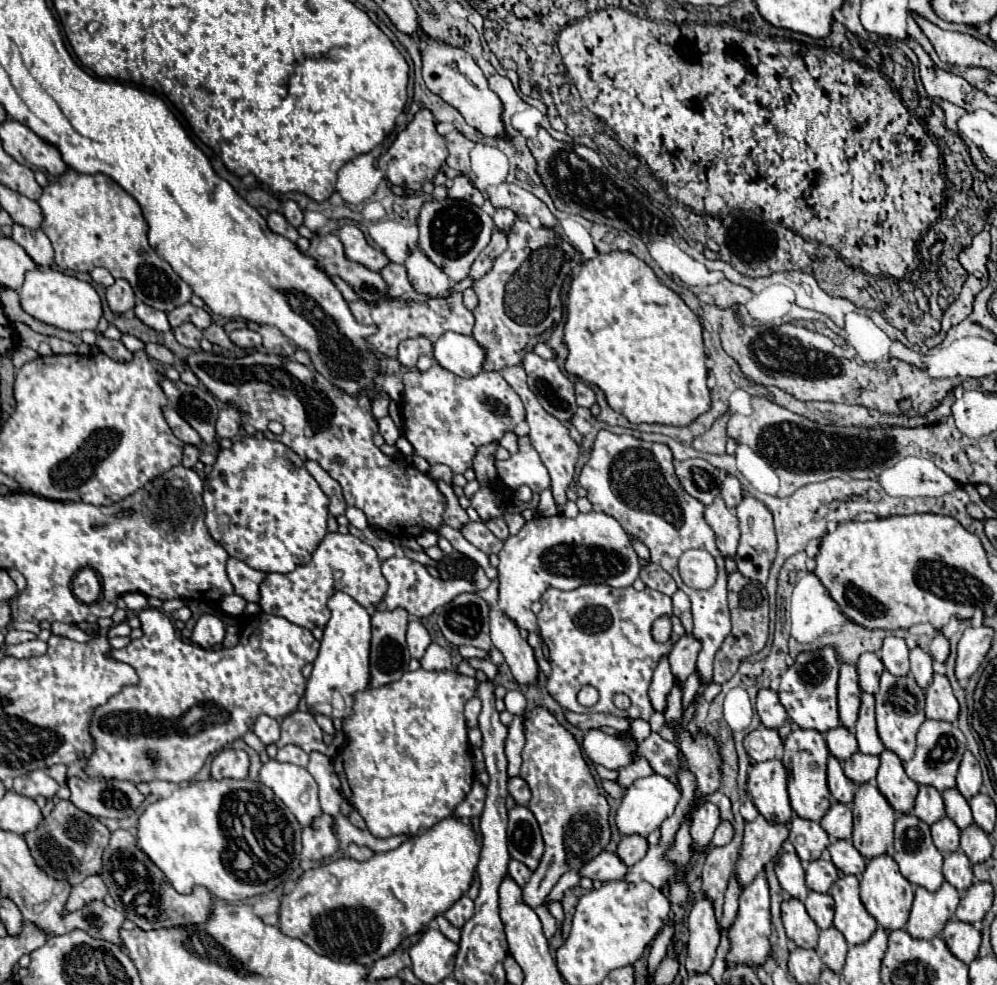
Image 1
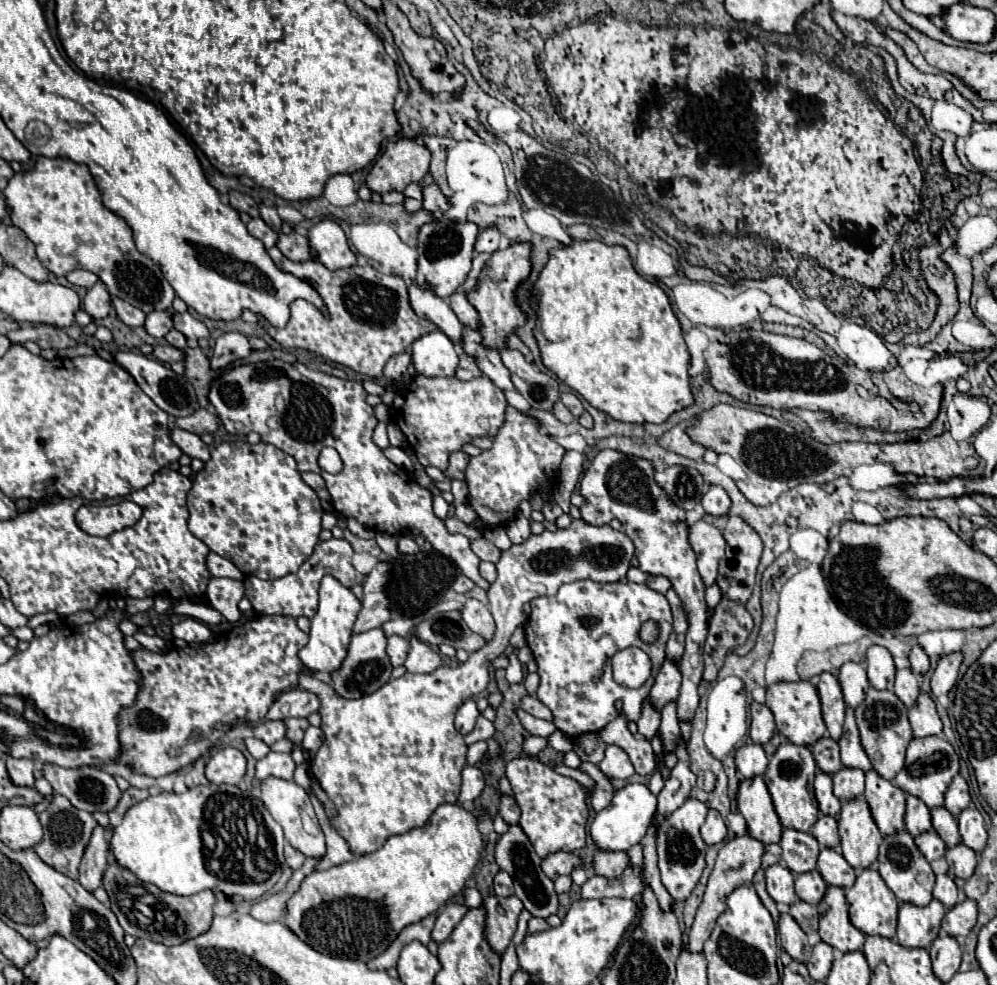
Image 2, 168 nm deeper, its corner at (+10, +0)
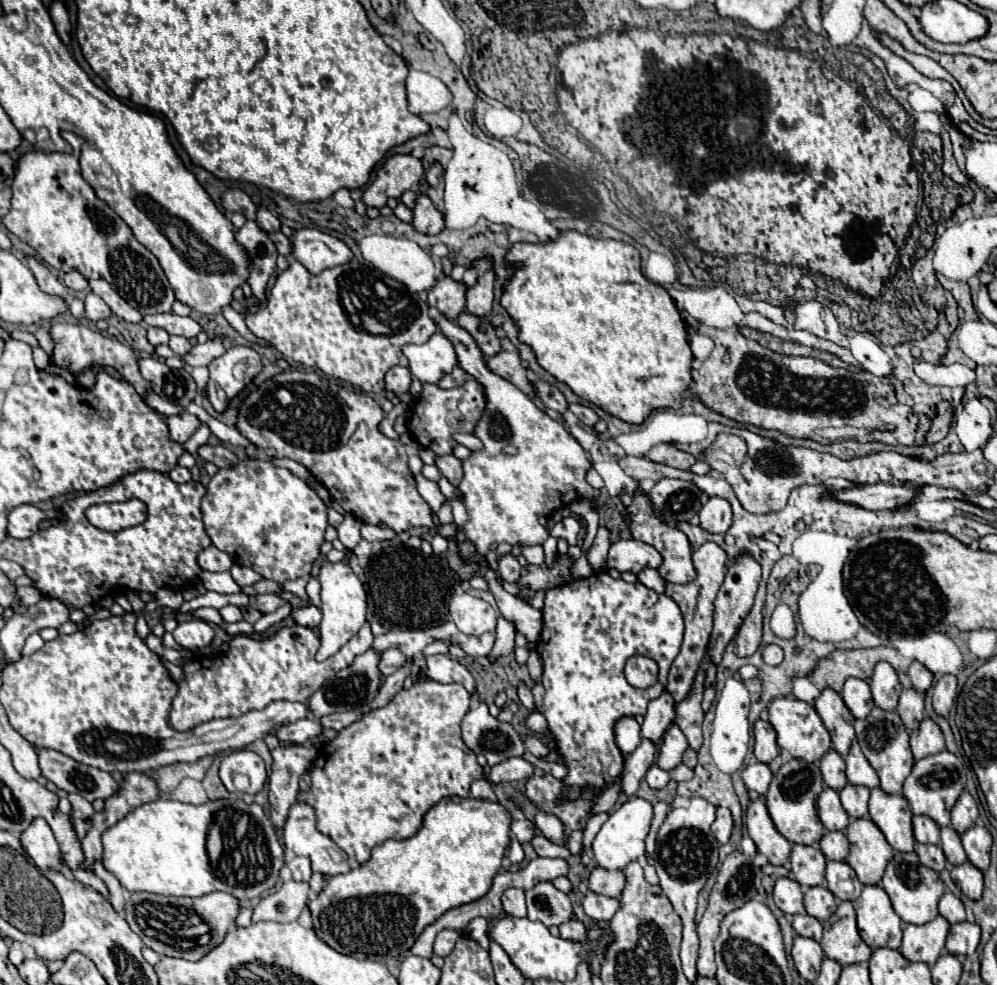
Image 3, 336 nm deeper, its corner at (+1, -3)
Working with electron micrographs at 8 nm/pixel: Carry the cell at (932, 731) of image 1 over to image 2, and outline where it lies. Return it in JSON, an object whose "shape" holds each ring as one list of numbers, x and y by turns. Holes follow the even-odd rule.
{"shape":[[940,736,912,738,908,744,908,750,906,750,906,764,896,774,894,784,898,788,902,788,904,792,924,800,924,804,928,804,928,808,934,808,934,806,944,804,944,792,946,792,948,784,952,782,952,778,958,774,958,768,960,768,958,756,948,740,944,740]]}

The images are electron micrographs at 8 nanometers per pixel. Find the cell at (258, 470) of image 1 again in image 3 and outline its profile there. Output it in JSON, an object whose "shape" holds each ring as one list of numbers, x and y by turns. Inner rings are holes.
{"shape":[[245,459,229,469,219,469,211,477,207,495,203,499,203,523,209,539,221,551,225,551,233,563,249,567,263,575,265,579,285,583,289,579,303,577,311,573,315,559,319,557,319,547,323,543,323,533,327,527,327,507,317,497,309,485,291,475,287,469,279,469,263,459]]}

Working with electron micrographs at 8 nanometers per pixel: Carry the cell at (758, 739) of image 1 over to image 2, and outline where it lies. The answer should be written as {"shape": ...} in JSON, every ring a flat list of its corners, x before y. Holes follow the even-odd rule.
{"shape":[[746,742,744,746,740,746,734,752,734,758,736,758,736,768,742,772,742,778,762,776,766,772,768,758,766,758,766,752,760,744]]}

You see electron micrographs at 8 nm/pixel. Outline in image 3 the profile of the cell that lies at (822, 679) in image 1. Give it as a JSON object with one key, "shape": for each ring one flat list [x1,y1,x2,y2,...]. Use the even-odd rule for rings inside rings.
{"shape":[[777,697,769,703,767,709,769,709,769,723,773,725,773,729,777,733,777,745,781,749,789,751,795,759,815,763,831,749,829,733,825,731,821,717,817,715,813,705,799,701,795,697]]}

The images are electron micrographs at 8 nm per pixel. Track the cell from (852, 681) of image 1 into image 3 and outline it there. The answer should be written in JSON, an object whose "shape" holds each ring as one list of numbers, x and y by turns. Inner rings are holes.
{"shape":[[825,689,815,703,815,711,831,735,833,749,841,757,845,757,849,753,851,741,855,739,855,729,853,729,855,719,853,715,849,715,849,709,845,707,841,695,837,691]]}

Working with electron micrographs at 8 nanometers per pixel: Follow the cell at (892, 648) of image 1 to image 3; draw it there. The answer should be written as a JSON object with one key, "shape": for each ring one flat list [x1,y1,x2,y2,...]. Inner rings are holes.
{"shape":[[879,663,873,671,873,677,869,679,873,703,883,711,895,711,897,699,901,693,901,683,897,679,897,673,889,663]]}

